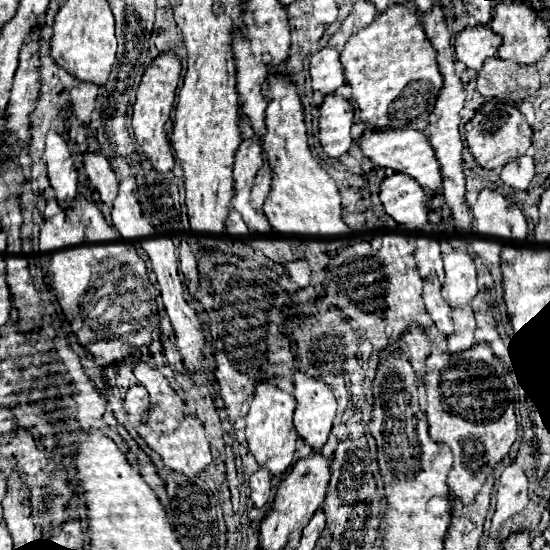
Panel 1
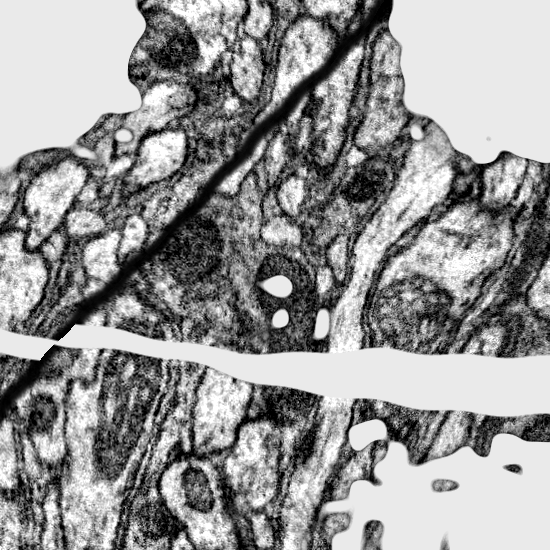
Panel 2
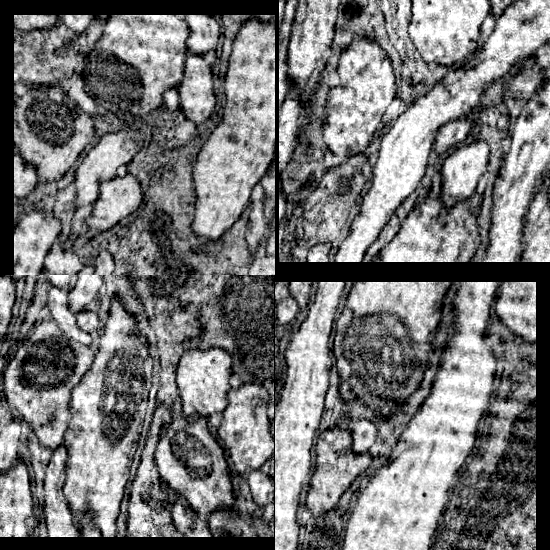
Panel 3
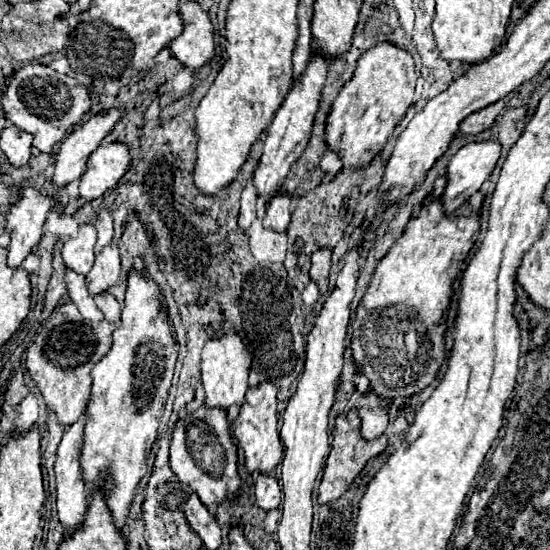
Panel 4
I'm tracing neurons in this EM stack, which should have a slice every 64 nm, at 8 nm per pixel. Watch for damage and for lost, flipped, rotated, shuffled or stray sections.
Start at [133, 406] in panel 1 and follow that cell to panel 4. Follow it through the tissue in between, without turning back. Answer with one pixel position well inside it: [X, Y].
[374, 422]

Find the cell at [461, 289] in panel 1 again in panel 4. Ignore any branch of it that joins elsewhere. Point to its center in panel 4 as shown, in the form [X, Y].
[79, 253]

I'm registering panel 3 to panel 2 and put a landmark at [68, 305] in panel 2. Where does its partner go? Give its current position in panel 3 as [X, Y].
[33, 320]

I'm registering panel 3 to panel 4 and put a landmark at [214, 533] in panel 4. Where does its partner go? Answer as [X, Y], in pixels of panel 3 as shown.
[202, 530]

